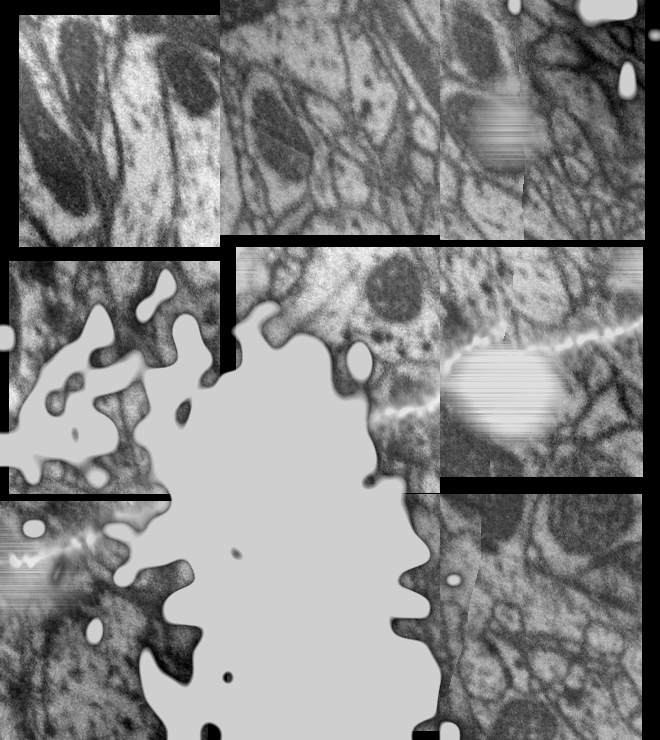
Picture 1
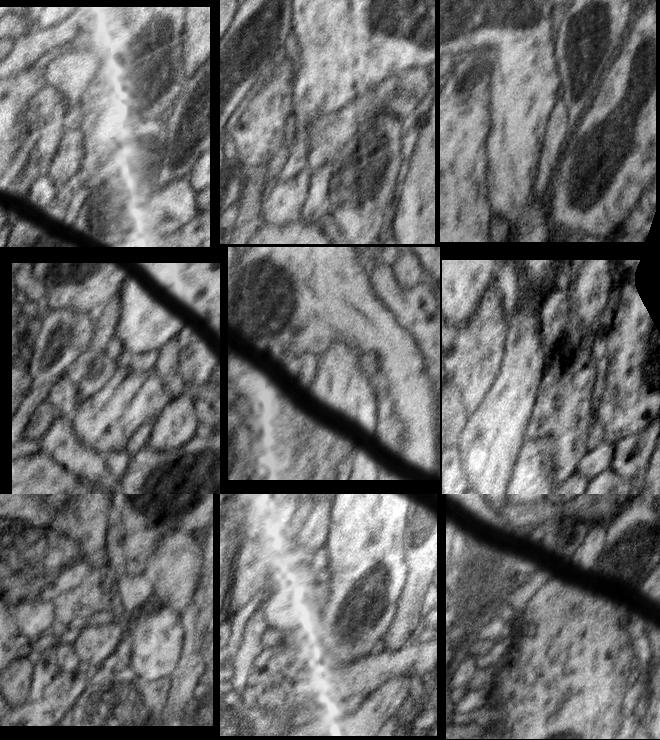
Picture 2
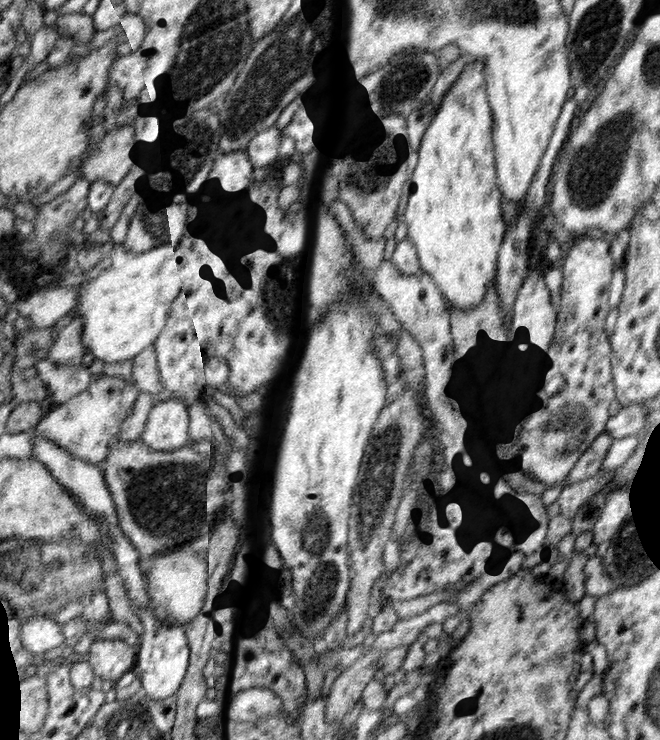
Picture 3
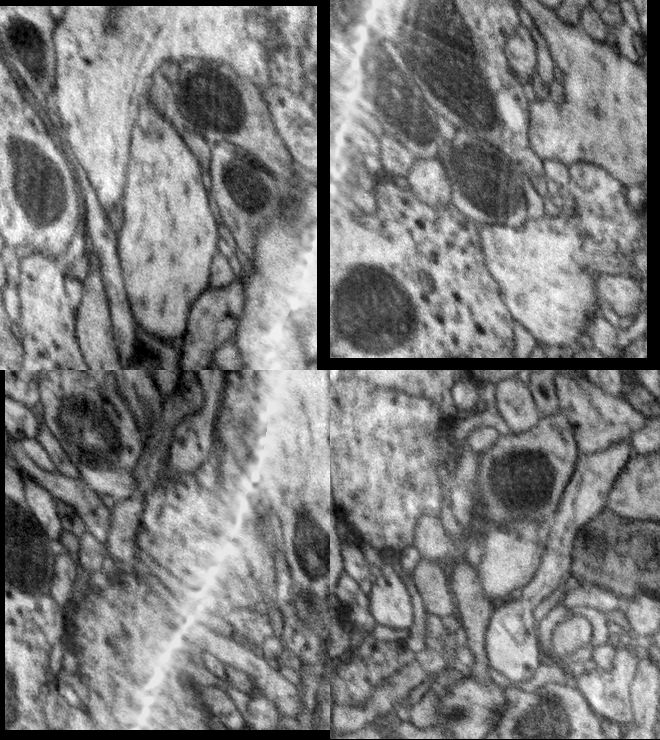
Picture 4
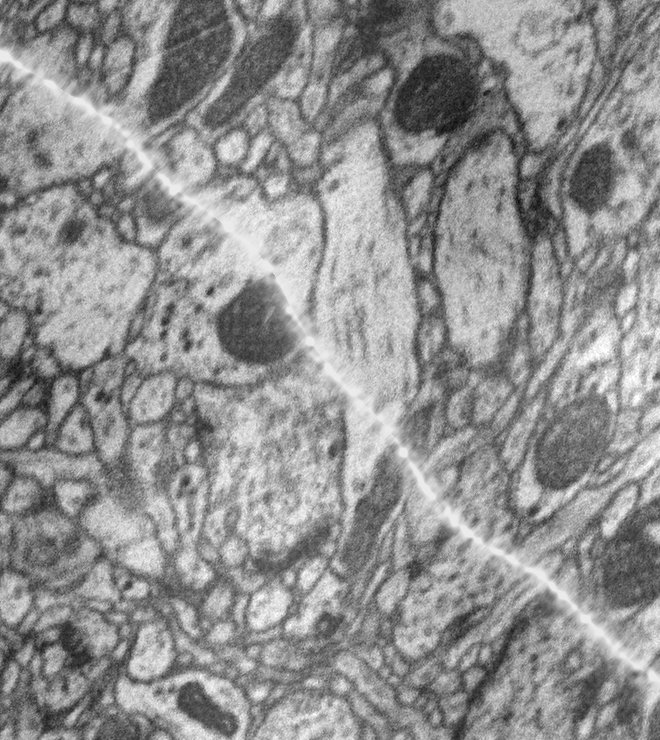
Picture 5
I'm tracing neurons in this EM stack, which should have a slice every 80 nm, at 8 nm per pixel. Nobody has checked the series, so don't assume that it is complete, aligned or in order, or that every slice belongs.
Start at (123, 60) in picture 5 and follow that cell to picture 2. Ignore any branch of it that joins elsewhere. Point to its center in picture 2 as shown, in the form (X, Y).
(73, 72)

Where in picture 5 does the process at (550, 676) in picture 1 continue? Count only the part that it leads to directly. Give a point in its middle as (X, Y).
(87, 635)

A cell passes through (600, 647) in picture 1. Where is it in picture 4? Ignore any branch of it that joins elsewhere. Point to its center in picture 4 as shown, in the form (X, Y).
(645, 615)

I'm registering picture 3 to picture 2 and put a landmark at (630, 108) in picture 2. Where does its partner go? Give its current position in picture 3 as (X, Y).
(640, 106)

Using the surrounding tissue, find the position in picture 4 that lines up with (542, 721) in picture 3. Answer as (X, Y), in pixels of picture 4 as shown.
(114, 724)

